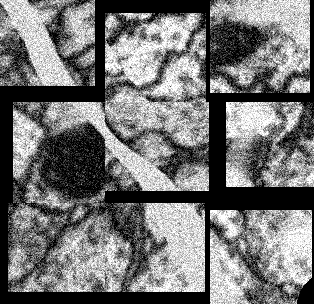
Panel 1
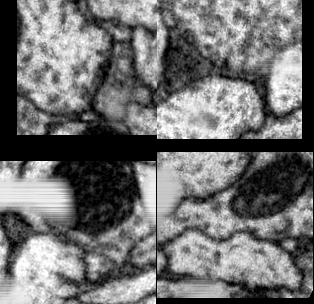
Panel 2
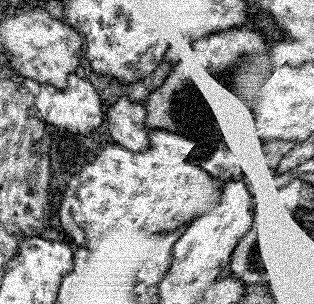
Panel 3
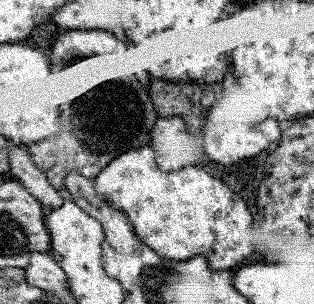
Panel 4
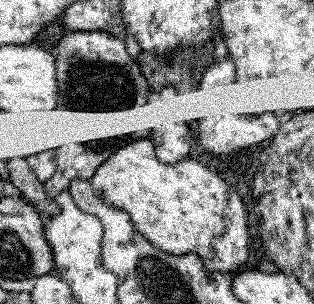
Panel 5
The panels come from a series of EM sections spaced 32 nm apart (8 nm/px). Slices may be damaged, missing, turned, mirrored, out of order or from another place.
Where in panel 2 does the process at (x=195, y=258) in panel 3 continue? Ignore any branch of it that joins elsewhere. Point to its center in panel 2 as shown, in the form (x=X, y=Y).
(x=244, y=258)

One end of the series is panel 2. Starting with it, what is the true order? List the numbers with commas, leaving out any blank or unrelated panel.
2, 4, 5, 1, 3

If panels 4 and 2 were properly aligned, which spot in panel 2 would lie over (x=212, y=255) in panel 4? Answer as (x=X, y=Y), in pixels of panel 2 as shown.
(x=243, y=128)

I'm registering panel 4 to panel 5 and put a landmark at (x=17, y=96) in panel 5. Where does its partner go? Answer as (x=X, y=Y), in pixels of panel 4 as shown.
(x=25, y=123)

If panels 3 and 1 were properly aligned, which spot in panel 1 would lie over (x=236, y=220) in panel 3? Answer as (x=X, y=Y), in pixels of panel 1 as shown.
(x=77, y=22)

